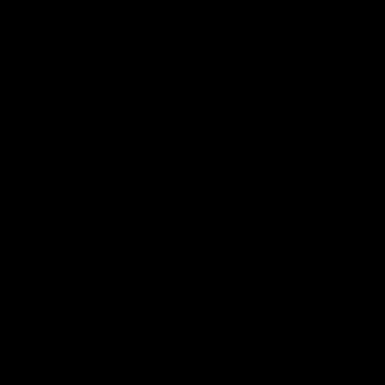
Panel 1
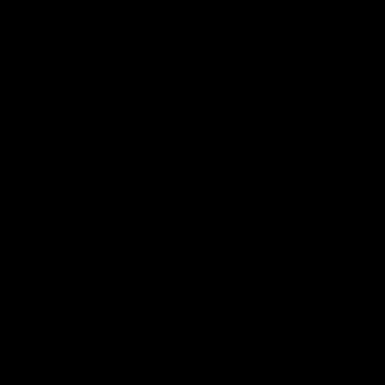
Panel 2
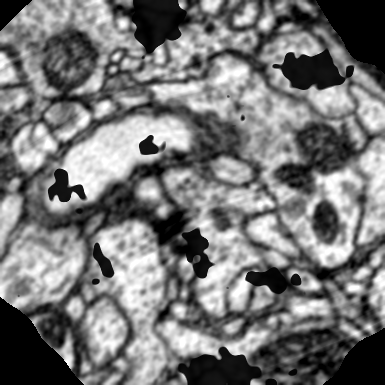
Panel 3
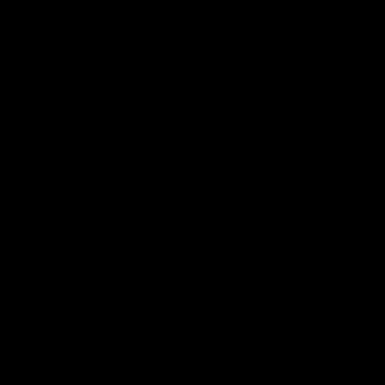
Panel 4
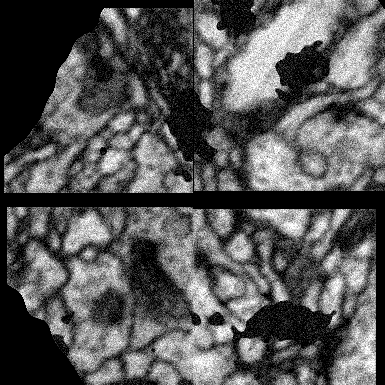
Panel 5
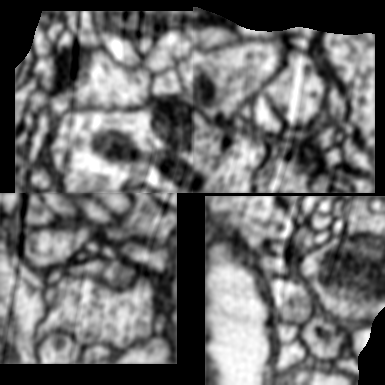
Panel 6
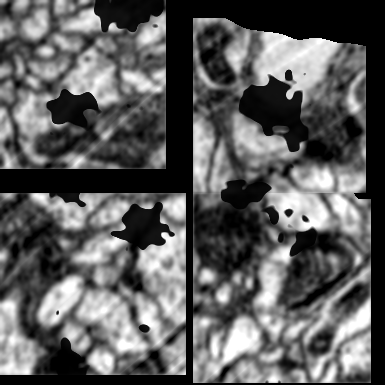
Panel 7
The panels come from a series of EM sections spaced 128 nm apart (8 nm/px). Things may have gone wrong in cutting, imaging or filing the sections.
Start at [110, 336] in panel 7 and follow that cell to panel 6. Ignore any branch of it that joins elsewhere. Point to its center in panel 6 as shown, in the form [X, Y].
[100, 82]

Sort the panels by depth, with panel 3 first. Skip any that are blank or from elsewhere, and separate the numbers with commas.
3, 6, 5, 7

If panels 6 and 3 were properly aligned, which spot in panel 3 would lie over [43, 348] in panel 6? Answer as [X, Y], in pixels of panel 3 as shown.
[122, 349]

